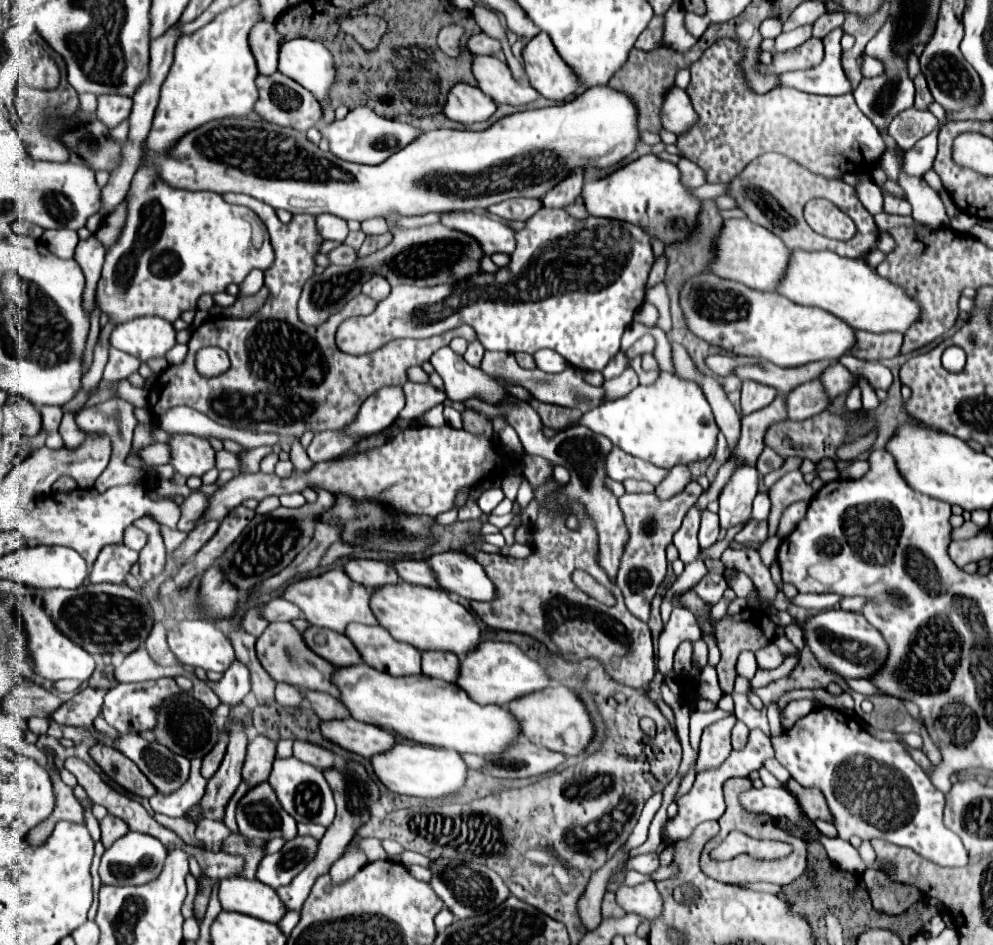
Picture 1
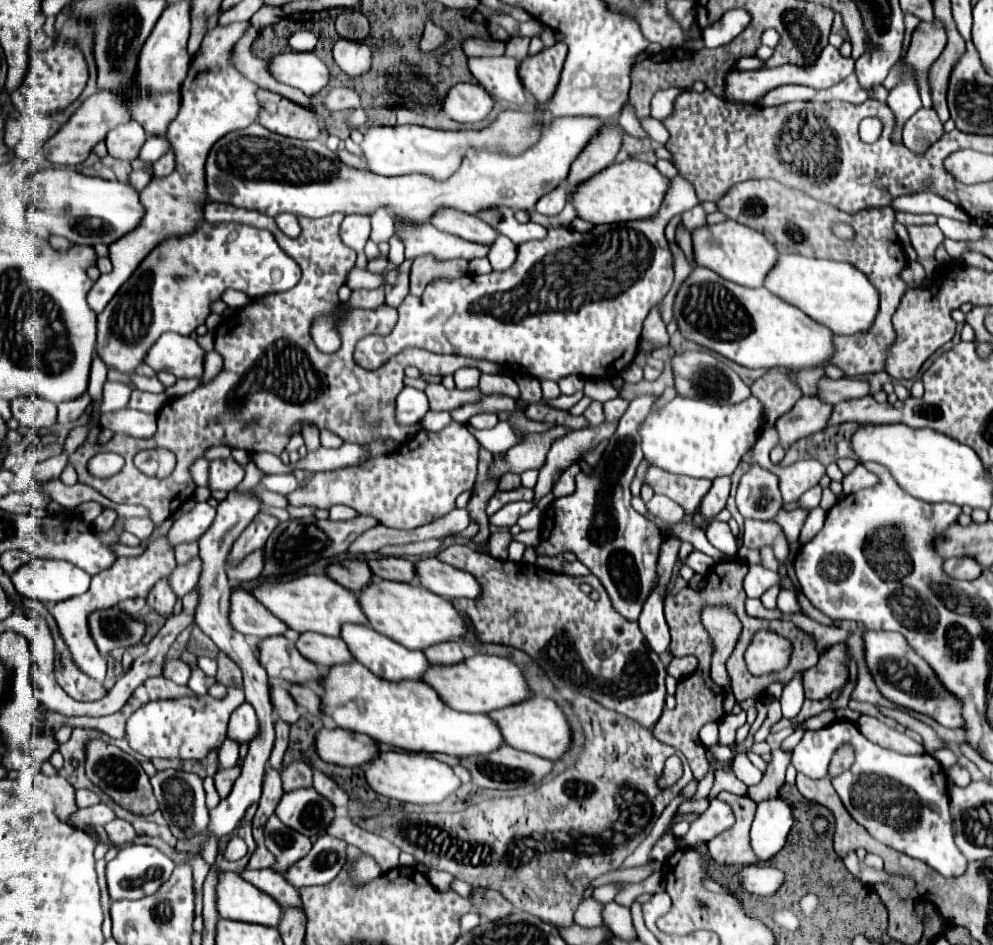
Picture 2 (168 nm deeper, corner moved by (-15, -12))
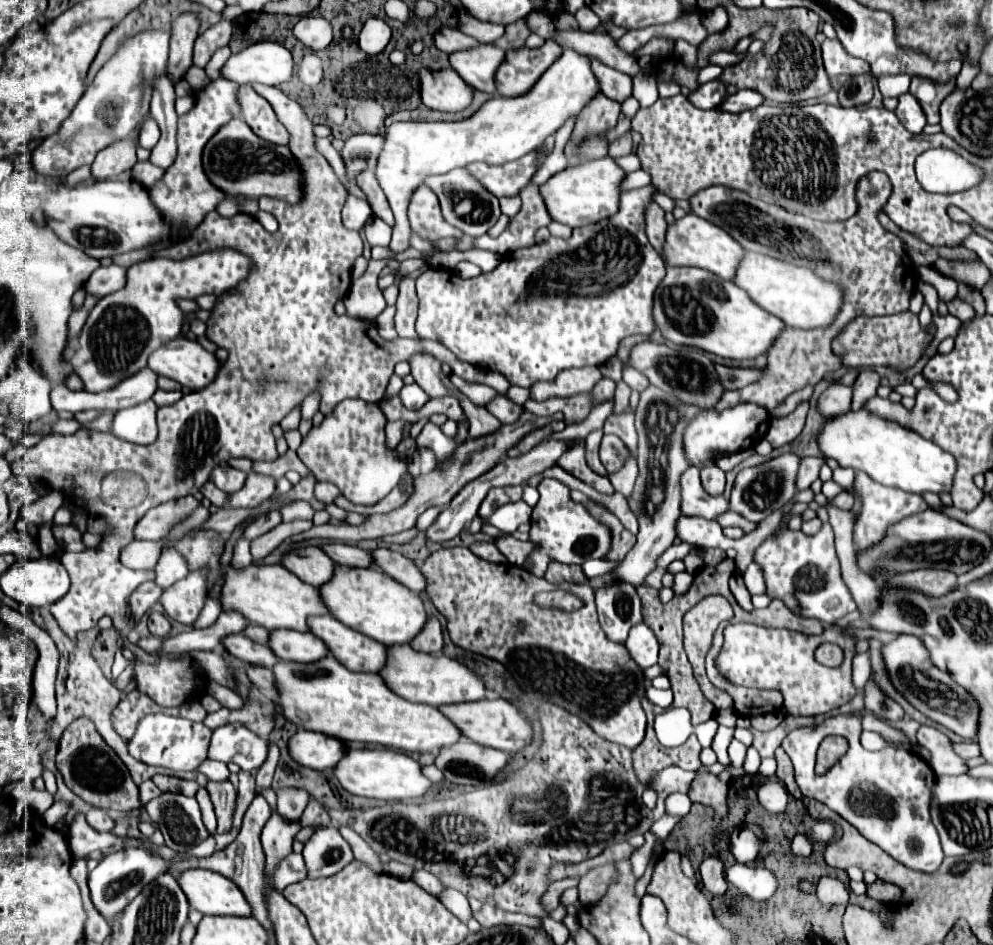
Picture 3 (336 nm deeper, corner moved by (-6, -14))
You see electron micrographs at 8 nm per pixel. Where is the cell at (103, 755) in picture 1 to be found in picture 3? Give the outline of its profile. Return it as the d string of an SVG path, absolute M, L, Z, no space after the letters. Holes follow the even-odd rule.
M86 718L74 720L66 732L60 738L56 766L64 776L66 786L78 794L84 802L102 808L102 810L118 810L118 812L134 812L142 808L138 786L134 784L128 768L124 762L102 742L102 738L96 734L94 724Z

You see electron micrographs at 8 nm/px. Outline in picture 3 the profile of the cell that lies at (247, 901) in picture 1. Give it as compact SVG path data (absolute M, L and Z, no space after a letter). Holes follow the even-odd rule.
M186 870L180 876L180 886L190 902L208 916L252 916L252 906L246 902L242 890L226 876L212 870Z

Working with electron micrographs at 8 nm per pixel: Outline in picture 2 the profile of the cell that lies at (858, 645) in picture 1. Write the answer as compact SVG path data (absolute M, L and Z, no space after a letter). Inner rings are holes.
M867 630L863 634L863 640L865 640L867 666L883 696L887 696L891 702L899 706L927 714L947 728L963 728L963 716L961 716L963 704L959 704L959 698L951 696L951 692L947 692L947 688L939 684L935 670L907 644L905 636L901 636L899 632Z

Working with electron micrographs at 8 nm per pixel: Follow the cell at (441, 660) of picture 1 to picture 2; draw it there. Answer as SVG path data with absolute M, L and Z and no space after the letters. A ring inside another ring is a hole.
M447 640L447 644L437 644L437 648L427 648L423 652L429 664L459 664L463 660L463 652L455 640Z

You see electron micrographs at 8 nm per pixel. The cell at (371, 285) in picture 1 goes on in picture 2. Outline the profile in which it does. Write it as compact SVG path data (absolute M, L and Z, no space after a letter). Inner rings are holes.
M405 260L399 268L393 268L385 274L385 304L397 308L403 298L409 294L409 270L413 260Z

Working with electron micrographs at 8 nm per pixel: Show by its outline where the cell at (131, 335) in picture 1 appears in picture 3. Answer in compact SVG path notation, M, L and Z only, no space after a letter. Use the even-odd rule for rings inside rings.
M184 336L162 344L148 358L150 370L192 390L200 390L210 384L218 372L218 366L220 364L214 354L206 352L196 340L188 340Z

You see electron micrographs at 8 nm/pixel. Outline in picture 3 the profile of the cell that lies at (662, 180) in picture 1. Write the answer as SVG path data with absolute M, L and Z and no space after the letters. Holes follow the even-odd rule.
M608 156L600 160L586 160L576 166L568 166L542 184L542 198L546 198L546 208L550 210L552 220L570 228L588 226L618 212L624 178L626 172Z

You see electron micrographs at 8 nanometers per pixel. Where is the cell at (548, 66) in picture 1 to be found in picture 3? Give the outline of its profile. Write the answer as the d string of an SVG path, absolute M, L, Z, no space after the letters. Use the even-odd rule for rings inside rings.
M546 40L544 46L534 50L510 50L496 74L498 92L506 98L526 94L560 54L562 48L552 40Z

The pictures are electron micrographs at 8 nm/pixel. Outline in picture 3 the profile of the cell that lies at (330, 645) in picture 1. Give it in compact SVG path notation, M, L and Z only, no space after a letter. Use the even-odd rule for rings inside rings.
M274 630L270 648L278 658L292 662L318 662L318 658L328 656L328 646L320 638L296 630Z

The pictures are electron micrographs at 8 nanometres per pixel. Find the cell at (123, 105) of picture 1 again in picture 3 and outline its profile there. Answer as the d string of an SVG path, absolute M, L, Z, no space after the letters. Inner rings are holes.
M132 138L112 142L110 146L96 154L96 160L92 162L92 176L98 180L118 176L130 170L136 164L136 148L138 142Z

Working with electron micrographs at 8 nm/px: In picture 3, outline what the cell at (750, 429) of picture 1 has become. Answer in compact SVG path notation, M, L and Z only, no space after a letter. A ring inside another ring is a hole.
M830 384L818 398L818 412L824 418L836 418L840 414L846 414L850 410L850 398L852 398L850 386Z

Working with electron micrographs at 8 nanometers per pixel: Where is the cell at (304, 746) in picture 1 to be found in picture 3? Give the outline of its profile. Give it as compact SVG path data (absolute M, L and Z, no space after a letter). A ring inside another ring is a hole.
M310 798L304 814L302 814L302 828L304 826L328 826L330 824L330 816L328 816L328 810L324 804L320 804L318 800Z

